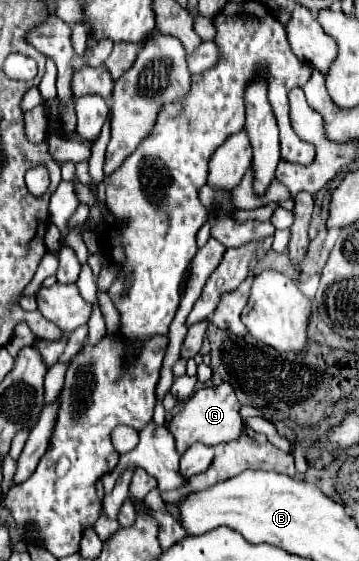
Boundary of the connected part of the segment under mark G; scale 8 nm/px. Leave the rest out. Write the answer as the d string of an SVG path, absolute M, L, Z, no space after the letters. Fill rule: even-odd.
M228 383L218 387L202 387L198 389L184 405L184 409L172 417L170 433L176 437L176 449L182 455L192 443L200 441L204 445L218 445L236 439L242 433L242 421L238 415L240 403L236 399L234 389Z

